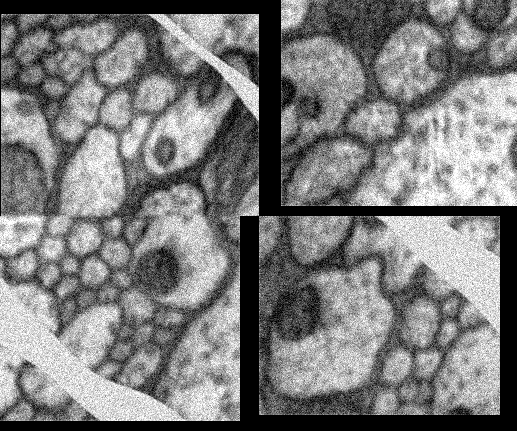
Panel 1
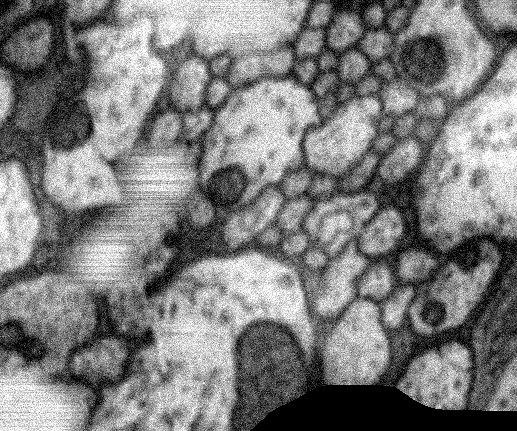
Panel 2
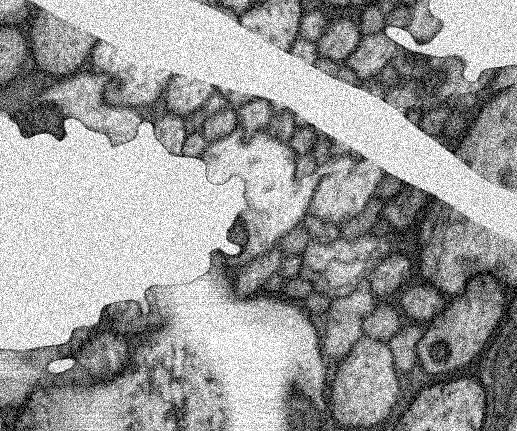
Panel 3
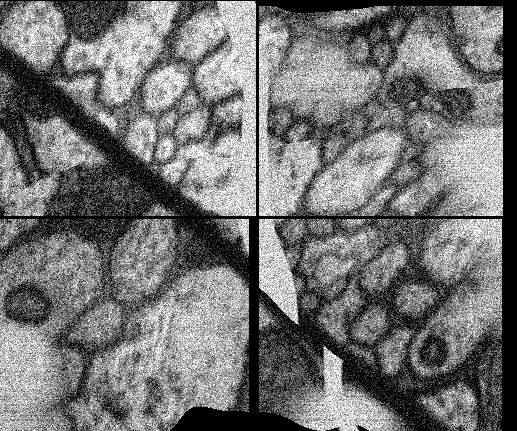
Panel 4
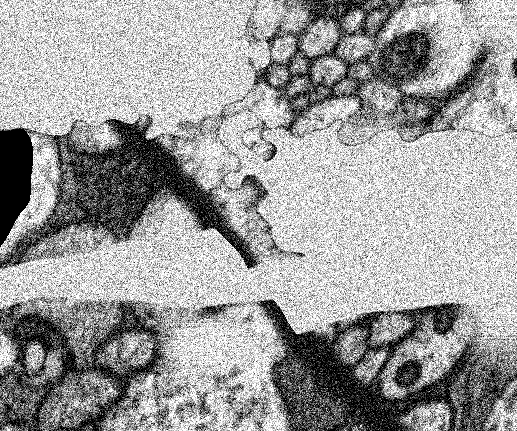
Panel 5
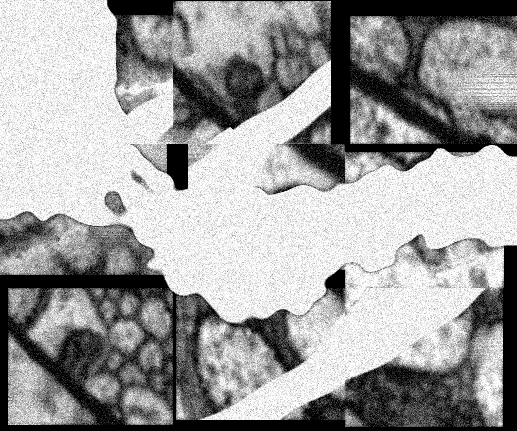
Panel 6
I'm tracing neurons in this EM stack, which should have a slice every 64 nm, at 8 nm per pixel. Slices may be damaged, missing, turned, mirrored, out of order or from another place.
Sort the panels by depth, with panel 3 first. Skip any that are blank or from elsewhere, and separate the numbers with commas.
3, 4, 6, 2, 1, 5

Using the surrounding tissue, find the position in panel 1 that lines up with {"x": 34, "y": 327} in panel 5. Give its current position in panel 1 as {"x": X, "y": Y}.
{"x": 287, "y": 94}

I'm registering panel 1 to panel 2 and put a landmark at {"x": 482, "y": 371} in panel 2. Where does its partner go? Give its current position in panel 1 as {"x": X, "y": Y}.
{"x": 214, "y": 208}

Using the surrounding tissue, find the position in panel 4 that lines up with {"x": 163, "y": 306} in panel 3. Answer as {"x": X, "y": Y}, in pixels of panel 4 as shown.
{"x": 158, "y": 274}

